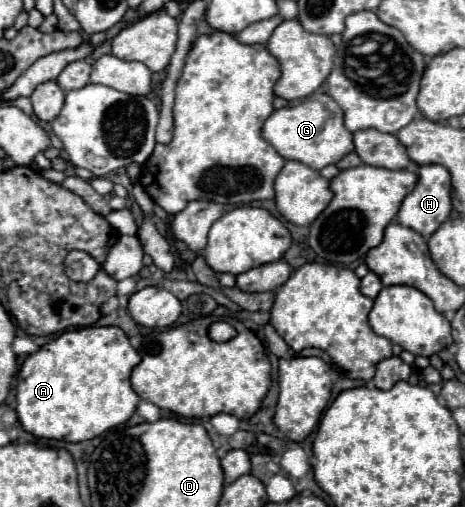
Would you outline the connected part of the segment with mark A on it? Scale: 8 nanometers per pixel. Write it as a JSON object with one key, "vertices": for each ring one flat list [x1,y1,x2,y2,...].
{"vertices":[[116,326,66,330,30,354,16,376,16,414,22,428,38,438,78,443,124,424,140,398,130,386,130,372,140,354]]}

